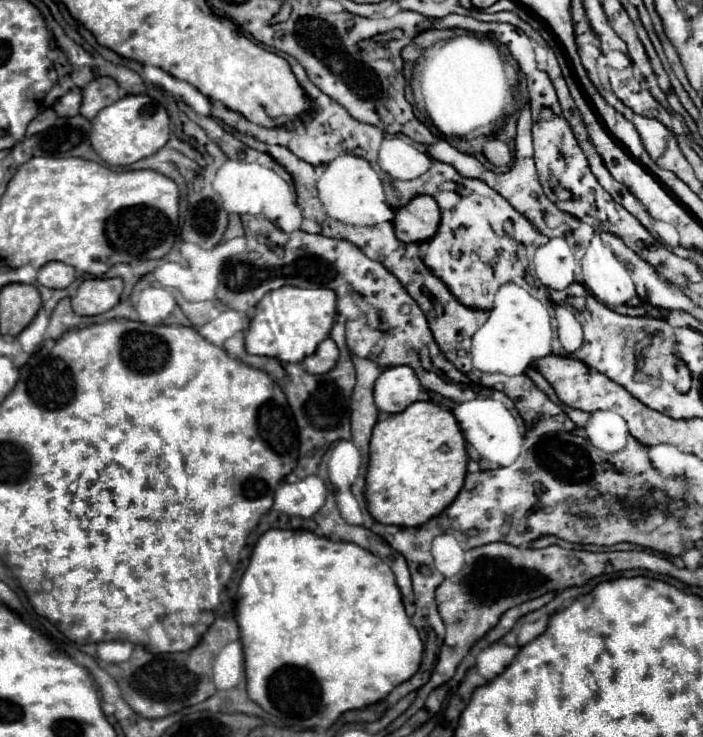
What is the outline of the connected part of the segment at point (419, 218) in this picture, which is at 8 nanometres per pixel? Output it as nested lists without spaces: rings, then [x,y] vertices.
[[[418,195],[394,213],[394,233],[402,243],[424,243],[438,233],[440,209],[434,197]]]

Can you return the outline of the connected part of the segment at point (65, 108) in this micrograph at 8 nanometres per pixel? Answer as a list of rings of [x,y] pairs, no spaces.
[[[68,91],[64,97],[60,97],[54,103],[54,111],[58,117],[74,117],[74,115],[78,115],[80,105],[82,105],[80,91]]]

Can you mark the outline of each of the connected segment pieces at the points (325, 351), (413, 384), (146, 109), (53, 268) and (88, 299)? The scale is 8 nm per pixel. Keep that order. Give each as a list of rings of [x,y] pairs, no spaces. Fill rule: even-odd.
[[[324,339],[318,345],[316,353],[306,357],[302,361],[302,365],[306,367],[308,373],[320,375],[320,373],[328,373],[336,365],[336,361],[338,361],[338,347],[336,347],[336,343],[332,339]]]
[[[390,367],[384,369],[376,381],[374,401],[384,413],[402,413],[420,399],[420,391],[420,381],[410,367]]]
[[[126,95],[114,105],[102,109],[98,117],[92,119],[90,143],[98,157],[112,167],[128,167],[144,157],[160,151],[170,135],[168,115],[164,107],[148,95]]]
[[[52,261],[38,271],[38,283],[50,289],[66,289],[74,281],[74,267]]]
[[[120,277],[86,279],[72,297],[72,309],[78,315],[100,315],[118,305],[122,295]]]

